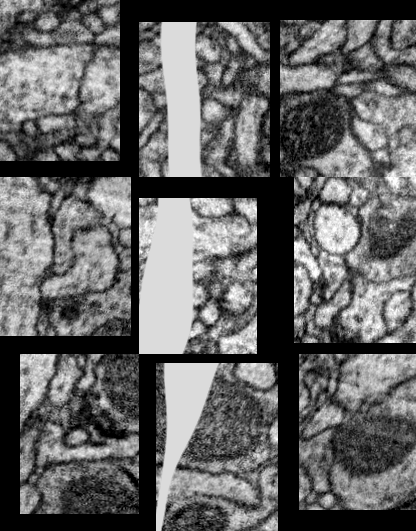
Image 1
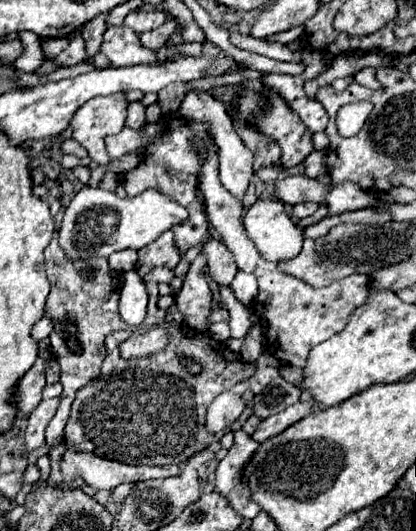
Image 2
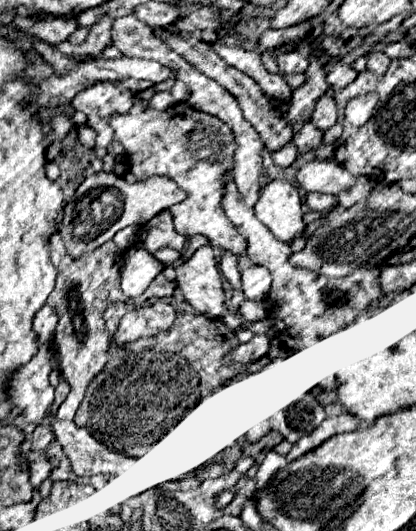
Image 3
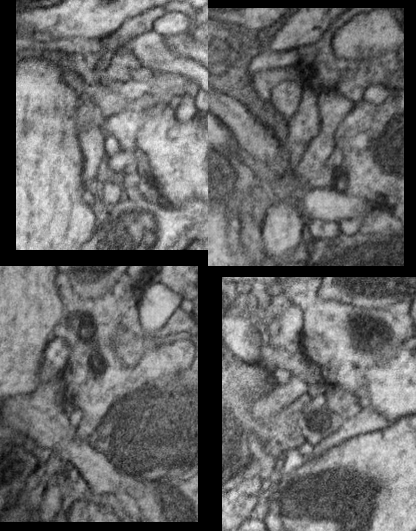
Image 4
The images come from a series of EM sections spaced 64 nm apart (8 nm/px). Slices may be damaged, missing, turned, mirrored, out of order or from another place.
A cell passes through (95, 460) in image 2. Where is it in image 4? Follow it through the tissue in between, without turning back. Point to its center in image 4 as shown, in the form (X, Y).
(36, 414)

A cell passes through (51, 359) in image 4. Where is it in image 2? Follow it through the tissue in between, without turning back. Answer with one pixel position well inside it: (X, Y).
(43, 330)

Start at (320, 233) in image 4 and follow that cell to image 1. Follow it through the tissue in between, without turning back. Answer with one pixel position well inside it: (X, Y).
(357, 198)

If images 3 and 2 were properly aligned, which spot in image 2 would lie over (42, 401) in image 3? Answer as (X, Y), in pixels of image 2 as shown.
(30, 409)

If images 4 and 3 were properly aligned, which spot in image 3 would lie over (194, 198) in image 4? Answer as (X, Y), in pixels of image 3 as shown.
(160, 177)

